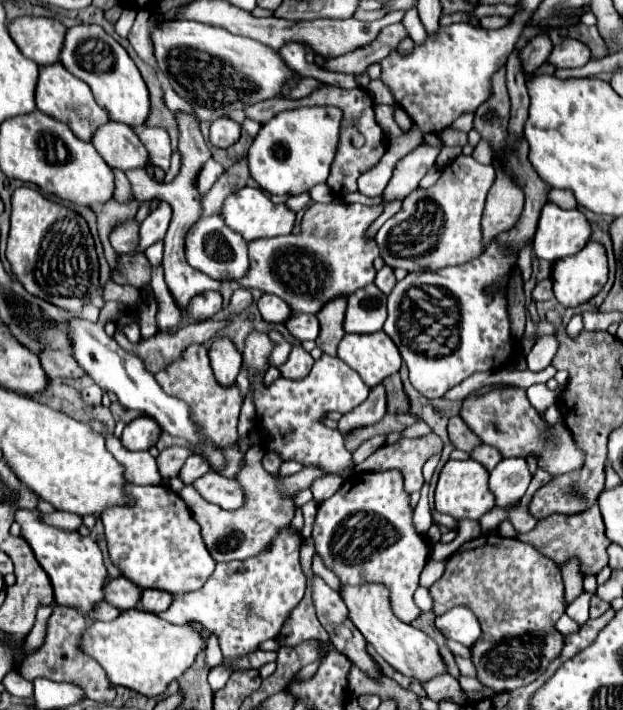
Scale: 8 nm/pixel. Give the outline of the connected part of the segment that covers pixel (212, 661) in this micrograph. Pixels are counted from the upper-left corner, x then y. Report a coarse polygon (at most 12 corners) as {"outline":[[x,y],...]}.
{"outline":[[210,633],[206,655],[210,667],[222,661],[218,635]]}

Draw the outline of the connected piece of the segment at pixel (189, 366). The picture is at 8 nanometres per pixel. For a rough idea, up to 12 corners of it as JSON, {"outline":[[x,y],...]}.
{"outline":[[192,345],[156,373],[182,399],[198,435],[212,445],[238,441],[242,397],[222,389],[208,351]]}

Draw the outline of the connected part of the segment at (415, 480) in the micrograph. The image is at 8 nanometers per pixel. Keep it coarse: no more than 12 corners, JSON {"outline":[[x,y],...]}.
{"outline":[[434,433],[376,449],[360,471],[398,469],[420,491],[424,463],[442,451]]}

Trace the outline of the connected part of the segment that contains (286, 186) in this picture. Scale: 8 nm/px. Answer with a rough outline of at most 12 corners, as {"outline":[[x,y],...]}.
{"outline":[[342,109],[274,115],[254,137],[252,179],[272,195],[326,183]]}

